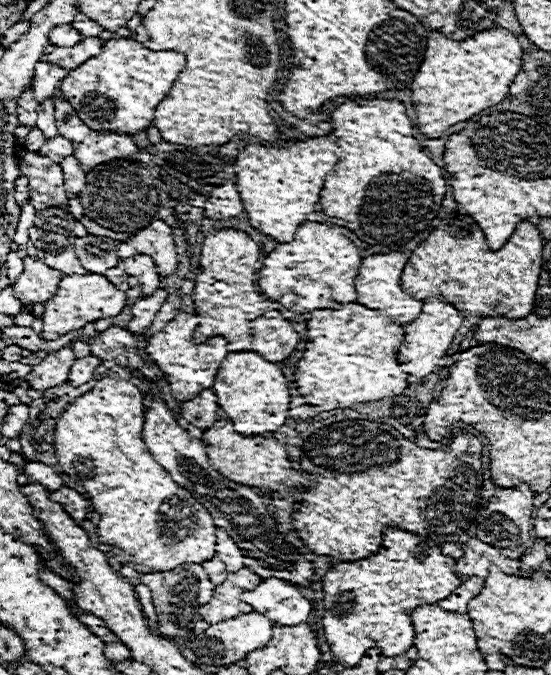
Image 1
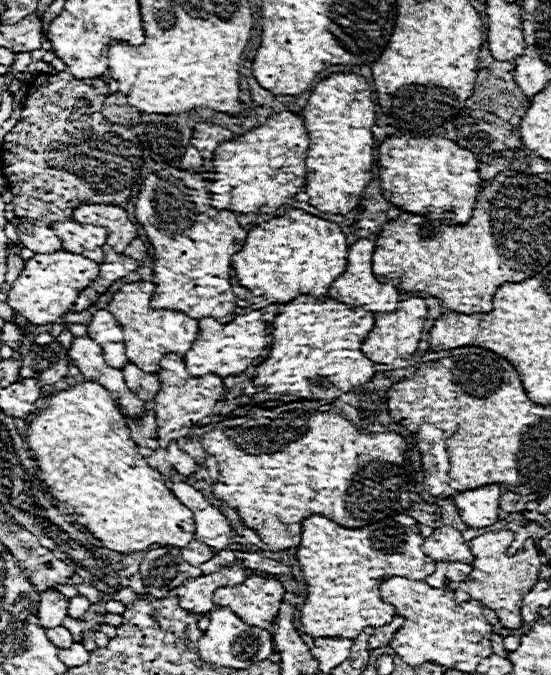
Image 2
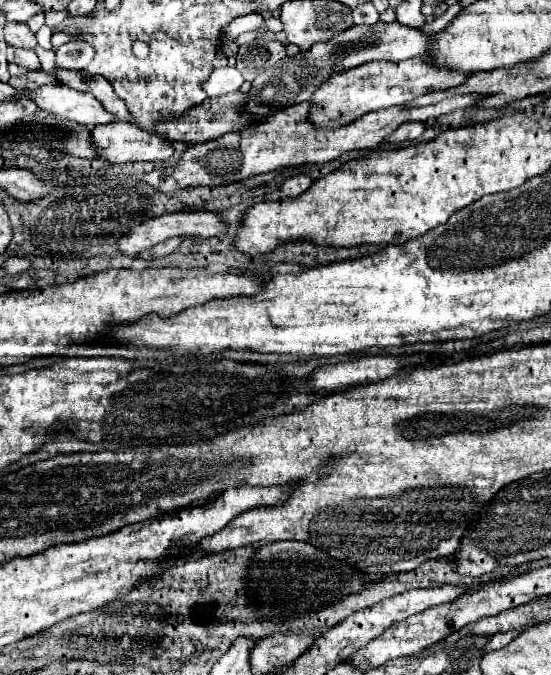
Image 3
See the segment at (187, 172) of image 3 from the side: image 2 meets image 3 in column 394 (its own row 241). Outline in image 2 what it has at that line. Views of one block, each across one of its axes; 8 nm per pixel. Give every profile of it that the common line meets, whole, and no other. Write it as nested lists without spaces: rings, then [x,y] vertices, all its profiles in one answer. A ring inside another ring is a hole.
[[[82,204],[74,210],[74,220],[80,220],[84,224],[100,224],[108,232],[108,242],[118,254],[124,252],[124,248],[130,244],[132,238],[136,238],[136,226],[128,220],[126,210],[112,204]]]

